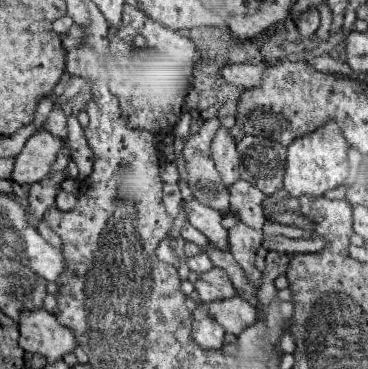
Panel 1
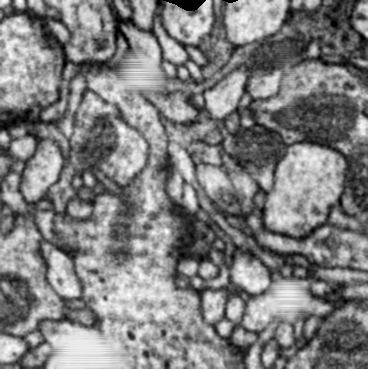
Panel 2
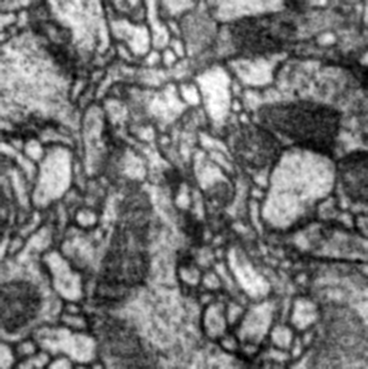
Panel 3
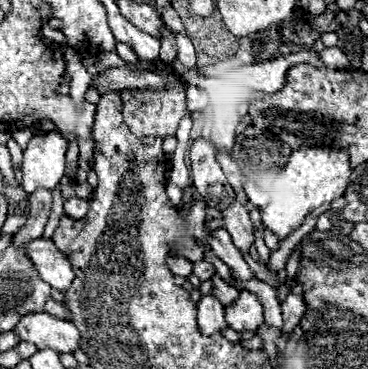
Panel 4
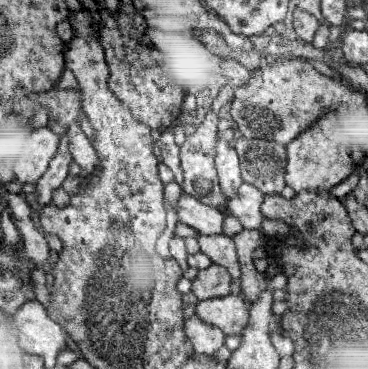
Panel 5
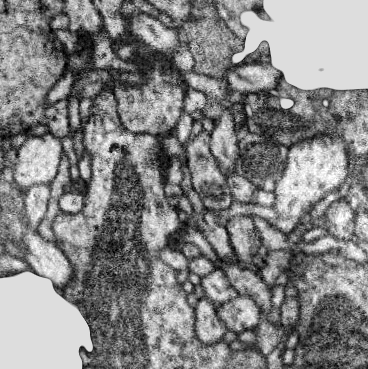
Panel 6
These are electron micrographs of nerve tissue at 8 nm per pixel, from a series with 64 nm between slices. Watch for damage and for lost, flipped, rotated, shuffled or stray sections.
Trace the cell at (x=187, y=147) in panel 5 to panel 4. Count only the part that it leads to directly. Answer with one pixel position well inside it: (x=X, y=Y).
(x=207, y=177)

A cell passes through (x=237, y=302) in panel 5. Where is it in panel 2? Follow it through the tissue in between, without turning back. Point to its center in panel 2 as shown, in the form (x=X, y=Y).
(x=262, y=311)

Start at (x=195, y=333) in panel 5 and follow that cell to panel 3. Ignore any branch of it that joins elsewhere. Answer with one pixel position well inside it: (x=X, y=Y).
(x=214, y=327)

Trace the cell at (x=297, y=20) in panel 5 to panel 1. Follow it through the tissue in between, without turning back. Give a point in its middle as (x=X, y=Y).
(x=307, y=24)

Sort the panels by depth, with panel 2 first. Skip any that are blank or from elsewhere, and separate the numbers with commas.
2, 3, 4, 6, 1, 5

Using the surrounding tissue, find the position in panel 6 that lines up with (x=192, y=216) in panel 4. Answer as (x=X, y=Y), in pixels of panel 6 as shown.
(x=193, y=215)

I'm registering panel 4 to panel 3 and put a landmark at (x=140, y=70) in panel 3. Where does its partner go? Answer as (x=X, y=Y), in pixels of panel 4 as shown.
(x=148, y=77)

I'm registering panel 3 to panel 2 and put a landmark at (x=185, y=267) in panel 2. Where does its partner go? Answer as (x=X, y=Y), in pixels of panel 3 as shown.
(x=190, y=276)

